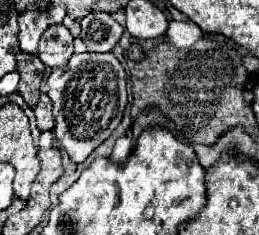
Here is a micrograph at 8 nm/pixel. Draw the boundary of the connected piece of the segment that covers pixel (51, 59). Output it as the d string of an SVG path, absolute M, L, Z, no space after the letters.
M51 25L39 41L39 59L47 67L67 67L73 55L73 35L65 25Z

